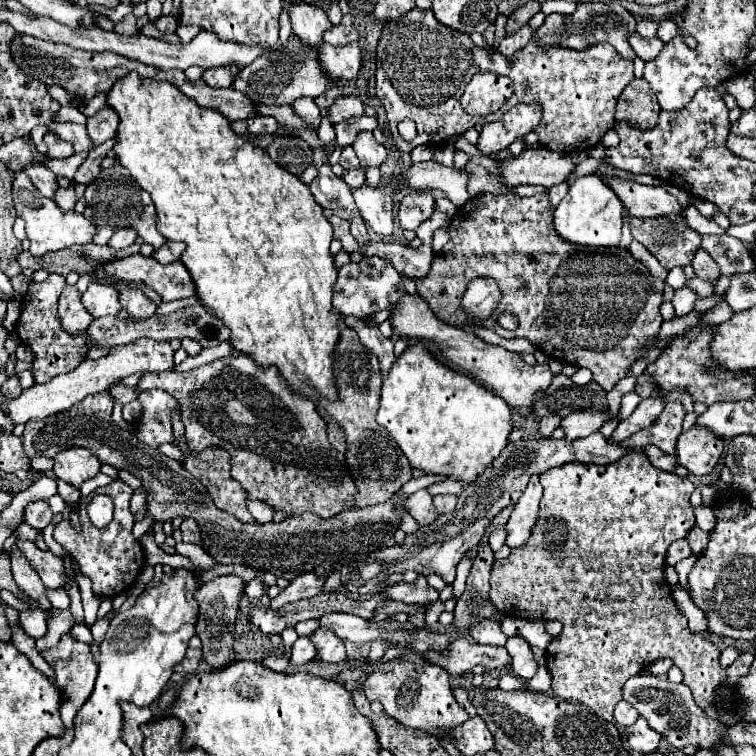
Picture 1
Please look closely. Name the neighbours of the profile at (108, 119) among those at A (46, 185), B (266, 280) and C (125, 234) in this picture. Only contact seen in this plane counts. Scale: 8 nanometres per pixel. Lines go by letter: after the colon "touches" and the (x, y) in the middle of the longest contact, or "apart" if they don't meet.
A: apart
B: touches (118, 116)
C: apart

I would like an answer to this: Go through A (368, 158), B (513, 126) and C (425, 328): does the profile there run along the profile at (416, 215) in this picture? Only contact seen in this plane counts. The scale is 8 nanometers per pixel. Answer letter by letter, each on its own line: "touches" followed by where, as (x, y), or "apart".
A: apart
B: apart
C: apart

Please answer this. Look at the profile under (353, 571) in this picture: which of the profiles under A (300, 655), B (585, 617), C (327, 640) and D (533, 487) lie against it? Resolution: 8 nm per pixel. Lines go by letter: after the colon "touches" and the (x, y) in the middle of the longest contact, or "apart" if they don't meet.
A: apart
B: touches (585, 462)
C: apart
D: touches (525, 486)

